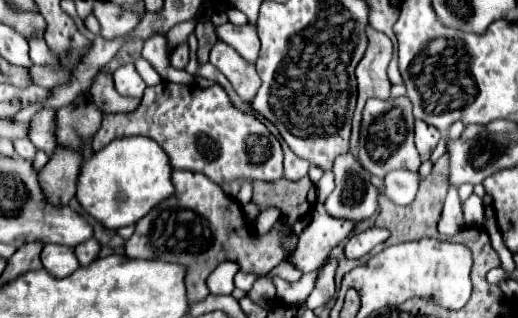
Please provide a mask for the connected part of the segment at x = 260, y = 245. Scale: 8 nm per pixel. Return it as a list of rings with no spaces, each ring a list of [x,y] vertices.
[[[174,170],[172,172],[172,182],[176,182],[176,194],[168,198],[168,202],[160,202],[152,214],[146,214],[138,224],[134,236],[126,242],[126,256],[130,258],[160,258],[168,262],[180,262],[188,266],[188,300],[190,302],[200,302],[204,300],[210,290],[206,286],[206,278],[214,272],[214,268],[220,262],[236,262],[242,272],[252,272],[252,274],[268,274],[272,268],[276,268],[286,256],[288,250],[284,246],[284,240],[292,236],[292,230],[284,226],[282,222],[276,222],[274,228],[268,234],[258,236],[254,228],[248,224],[246,214],[240,210],[240,204],[228,196],[218,184],[214,184],[210,178],[198,172],[188,172],[188,170]]]

